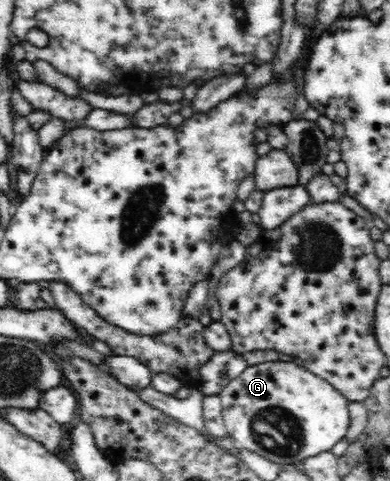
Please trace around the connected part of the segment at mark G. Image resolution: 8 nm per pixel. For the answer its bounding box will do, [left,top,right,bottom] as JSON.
[219,361,349,463]

